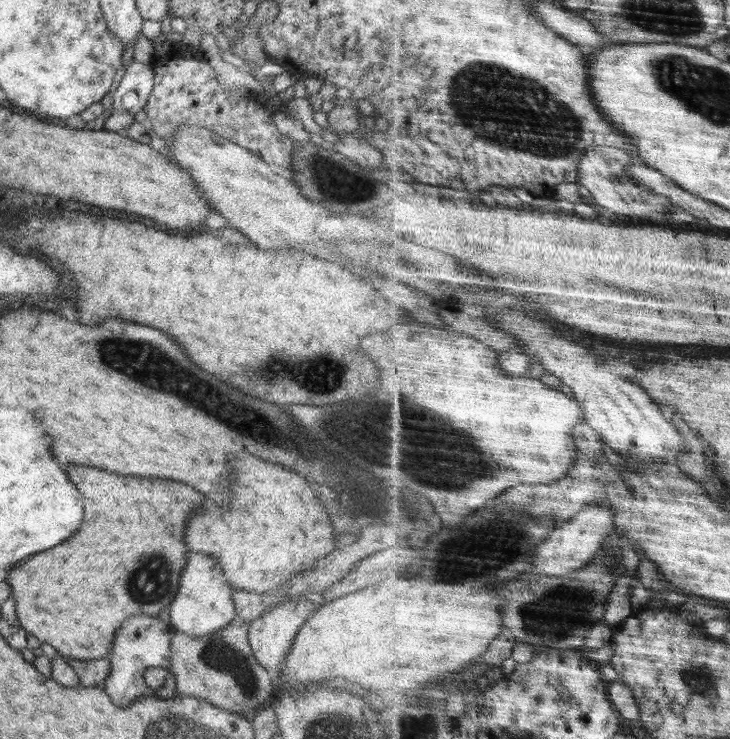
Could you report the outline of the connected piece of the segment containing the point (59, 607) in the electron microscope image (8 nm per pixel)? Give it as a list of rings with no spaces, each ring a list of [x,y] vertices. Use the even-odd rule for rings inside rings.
[[[70,464],[66,468],[66,474],[70,476],[70,482],[78,488],[80,500],[84,504],[84,520],[82,520],[82,526],[68,540],[64,540],[62,544],[58,544],[56,548],[38,552],[34,556],[28,556],[26,560],[22,560],[22,564],[18,564],[16,568],[12,567],[12,570],[9,570],[10,573],[7,577],[7,583],[11,588],[11,598],[15,602],[16,620],[18,620],[18,623],[26,632],[30,632],[32,636],[41,640],[42,643],[47,642],[51,644],[64,658],[72,657],[80,660],[108,658],[111,653],[113,636],[117,631],[116,628],[120,628],[120,625],[128,616],[134,616],[134,614],[150,614],[150,616],[156,617],[158,616],[158,612],[165,606],[168,606],[176,596],[181,570],[185,567],[187,552],[190,551],[190,548],[186,548],[186,544],[182,544],[184,526],[186,526],[188,516],[192,516],[192,512],[196,508],[200,508],[206,502],[206,498],[200,492],[196,492],[192,486],[186,486],[186,484],[180,484],[180,482],[174,482],[174,480],[144,478],[144,476],[122,476],[122,474],[112,474],[112,472],[106,472],[106,470],[88,468],[88,466],[74,466],[74,464]],[[168,496],[174,496],[174,502],[178,504],[176,510],[172,510],[172,514],[170,514],[170,508],[168,508],[168,504],[170,504],[168,502],[170,500]]]

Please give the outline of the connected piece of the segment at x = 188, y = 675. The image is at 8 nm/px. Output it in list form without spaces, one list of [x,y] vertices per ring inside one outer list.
[[[236,617],[230,624],[220,630],[215,630],[214,635],[191,637],[180,631],[175,631],[171,638],[171,673],[175,676],[175,685],[180,696],[194,697],[208,701],[210,704],[225,711],[245,715],[256,710],[262,704],[272,702],[272,694],[276,694],[272,673],[268,672],[253,655],[248,642],[247,632],[249,623]]]

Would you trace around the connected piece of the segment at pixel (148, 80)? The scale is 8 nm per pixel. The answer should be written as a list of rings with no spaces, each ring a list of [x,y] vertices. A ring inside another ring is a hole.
[[[133,61],[126,66],[125,74],[113,96],[115,111],[136,114],[143,110],[154,86],[154,71],[151,66]]]

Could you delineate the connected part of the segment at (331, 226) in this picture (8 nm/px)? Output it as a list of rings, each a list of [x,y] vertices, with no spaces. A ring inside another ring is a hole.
[[[178,127],[167,146],[170,149],[168,157],[193,178],[203,199],[215,212],[220,212],[232,228],[258,244],[258,248],[296,248],[300,244],[318,244],[318,240],[334,243],[338,240],[386,240],[388,236],[386,220],[368,218],[366,222],[352,216],[350,224],[344,216],[336,220],[334,216],[326,216],[326,205],[306,198],[288,174],[206,127]]]

